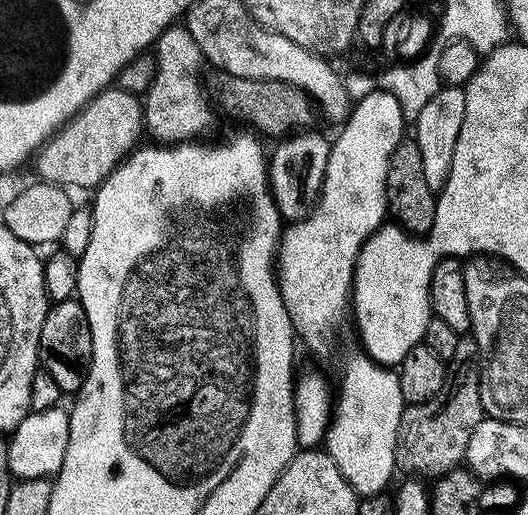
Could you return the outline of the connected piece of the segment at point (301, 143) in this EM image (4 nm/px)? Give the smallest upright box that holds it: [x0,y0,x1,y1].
[267,128,330,223]

